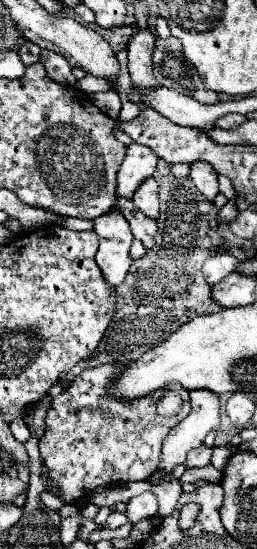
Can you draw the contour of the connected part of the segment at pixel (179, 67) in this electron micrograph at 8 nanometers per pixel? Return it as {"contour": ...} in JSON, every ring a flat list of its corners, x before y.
{"contour":[[175,37,155,39,153,71,157,81,167,89,189,95,199,103,219,103,219,95,203,87,203,79,197,75,197,69,183,57,183,45]]}

